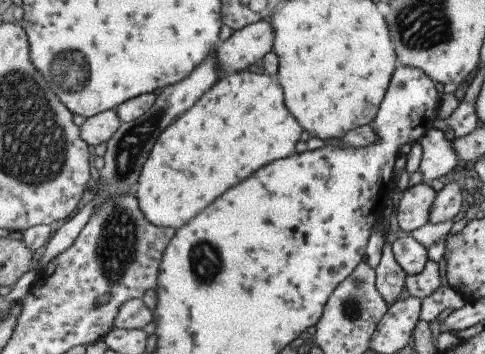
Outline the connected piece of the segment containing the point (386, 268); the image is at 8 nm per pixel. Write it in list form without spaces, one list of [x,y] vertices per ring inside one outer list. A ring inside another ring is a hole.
[[[384,242],[380,260],[373,269],[375,272],[375,288],[387,305],[393,304],[401,297],[406,274],[399,268],[393,258],[390,245]]]

